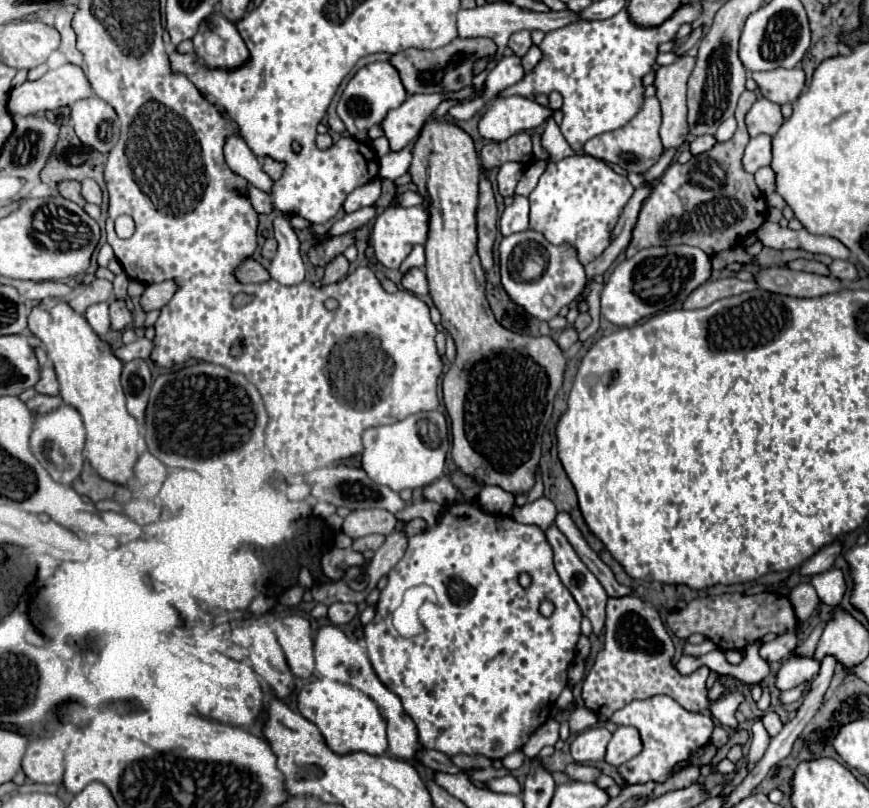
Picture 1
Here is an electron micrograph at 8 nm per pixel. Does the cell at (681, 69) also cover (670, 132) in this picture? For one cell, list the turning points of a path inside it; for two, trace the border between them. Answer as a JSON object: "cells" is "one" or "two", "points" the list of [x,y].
{"cells":"one","points":[[674,131]]}

